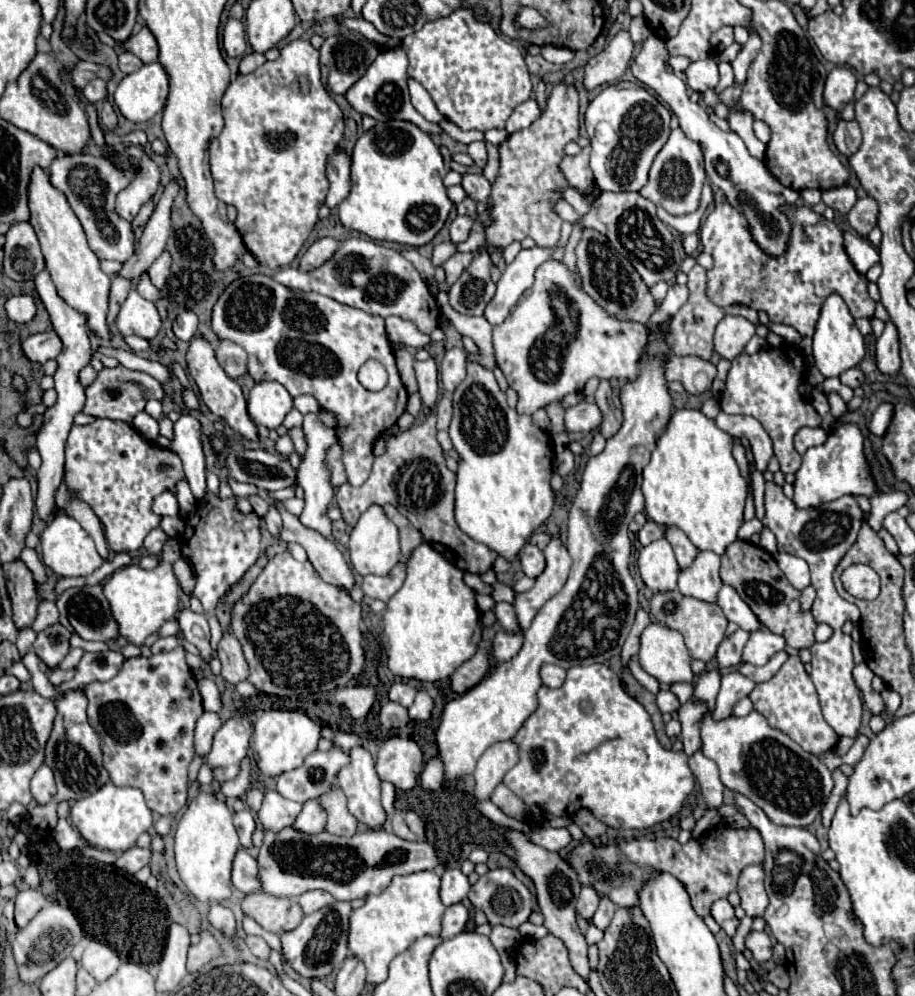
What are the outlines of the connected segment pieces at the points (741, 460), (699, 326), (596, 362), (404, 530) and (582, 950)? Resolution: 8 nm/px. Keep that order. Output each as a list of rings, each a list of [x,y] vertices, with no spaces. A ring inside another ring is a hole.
[[[737,442],[737,444],[735,444],[735,448],[733,448],[733,456],[735,456],[735,460],[737,460],[737,464],[739,464],[739,468],[741,468],[743,476],[747,478],[747,474],[749,474],[749,464],[747,464],[745,448],[741,446],[741,442]]]
[[[693,266],[693,270],[689,272],[689,282],[687,282],[691,294],[689,294],[689,302],[679,310],[679,314],[675,314],[671,320],[669,320],[669,336],[667,336],[667,342],[673,350],[673,354],[677,356],[701,356],[701,358],[711,358],[713,354],[713,332],[715,332],[715,326],[719,324],[719,320],[727,314],[735,314],[735,316],[743,316],[751,322],[757,324],[757,312],[749,306],[741,306],[741,304],[733,304],[733,306],[727,306],[725,312],[723,308],[719,308],[717,304],[713,304],[709,298],[707,298],[707,270],[703,266]]]
[[[547,260],[543,262],[537,272],[535,272],[535,284],[519,298],[519,302],[515,304],[515,308],[511,310],[511,314],[505,318],[503,324],[499,326],[493,326],[493,346],[495,346],[495,358],[497,358],[497,366],[501,368],[501,372],[505,374],[509,386],[517,392],[519,400],[517,400],[517,412],[519,414],[533,414],[535,410],[539,408],[545,408],[549,402],[555,402],[555,400],[561,400],[563,396],[571,394],[571,392],[581,392],[585,382],[593,376],[597,378],[617,378],[617,380],[631,380],[631,378],[637,378],[639,376],[639,366],[637,366],[637,360],[639,360],[639,354],[643,350],[647,342],[647,328],[639,322],[615,322],[615,318],[611,318],[609,314],[603,314],[603,308],[601,306],[595,306],[595,302],[591,302],[591,298],[587,298],[587,294],[583,294],[583,290],[575,284],[575,276],[567,270],[567,266],[563,262],[555,262],[555,260]]]
[[[387,504],[385,506],[385,510],[387,510],[387,516],[399,526],[399,536],[401,536],[401,554],[405,556],[405,558],[409,558],[411,556],[411,552],[419,546],[419,544],[423,544],[423,536],[419,534],[419,530],[415,530],[413,526],[411,526],[411,522],[395,508],[395,506],[391,506],[391,504]]]
[[[509,830],[507,840],[517,852],[517,866],[535,884],[539,908],[541,908],[541,914],[545,916],[545,928],[553,936],[563,940],[563,944],[569,950],[569,960],[571,960],[573,970],[583,980],[589,980],[591,970],[589,970],[589,962],[587,962],[587,942],[585,942],[585,936],[579,932],[579,926],[577,926],[577,920],[575,920],[575,902],[577,902],[577,896],[579,896],[579,890],[581,890],[581,882],[577,878],[577,872],[557,852],[549,852],[549,850],[533,844],[523,832]]]

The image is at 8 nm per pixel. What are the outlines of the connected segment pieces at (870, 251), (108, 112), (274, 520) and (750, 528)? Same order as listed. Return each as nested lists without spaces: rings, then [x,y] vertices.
[[[843,232],[843,238],[845,238],[847,254],[849,254],[851,262],[855,264],[855,268],[857,268],[859,272],[865,274],[873,264],[879,262],[879,252],[877,252],[877,248],[873,248],[869,242],[863,242],[863,244],[861,244],[861,236],[859,236],[859,234]]]
[[[109,101],[104,102],[100,118],[103,128],[107,130],[114,130],[117,127],[118,119],[114,111],[113,105]]]
[[[271,504],[267,516],[265,516],[265,524],[267,524],[267,530],[273,538],[279,538],[279,532],[283,528],[283,520],[281,520],[281,514],[275,510],[275,506]]]
[[[753,518],[753,520],[749,520],[749,522],[745,522],[741,528],[739,528],[739,538],[741,540],[749,540],[753,534],[757,534],[757,532],[761,532],[761,528],[763,528],[763,524],[757,520],[757,518]]]

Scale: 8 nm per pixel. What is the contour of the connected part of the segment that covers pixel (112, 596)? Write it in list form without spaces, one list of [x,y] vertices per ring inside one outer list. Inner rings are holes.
[[[171,540],[164,543],[162,551],[164,551],[162,560],[153,570],[145,570],[139,564],[129,564],[119,568],[103,584],[105,598],[109,600],[111,612],[115,614],[115,620],[119,622],[121,636],[127,638],[131,644],[139,646],[145,657],[152,656],[151,650],[143,646],[145,638],[149,634],[155,634],[163,622],[173,620],[179,614],[179,584],[173,572],[173,564],[179,559],[181,553],[177,552],[177,546]]]

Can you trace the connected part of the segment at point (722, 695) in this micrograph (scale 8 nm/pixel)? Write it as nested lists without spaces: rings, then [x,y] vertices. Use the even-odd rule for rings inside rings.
[[[729,672],[721,680],[721,690],[717,696],[717,706],[713,710],[713,720],[723,720],[731,716],[731,708],[737,704],[737,700],[751,694],[755,688],[755,682],[745,680],[739,672]]]

